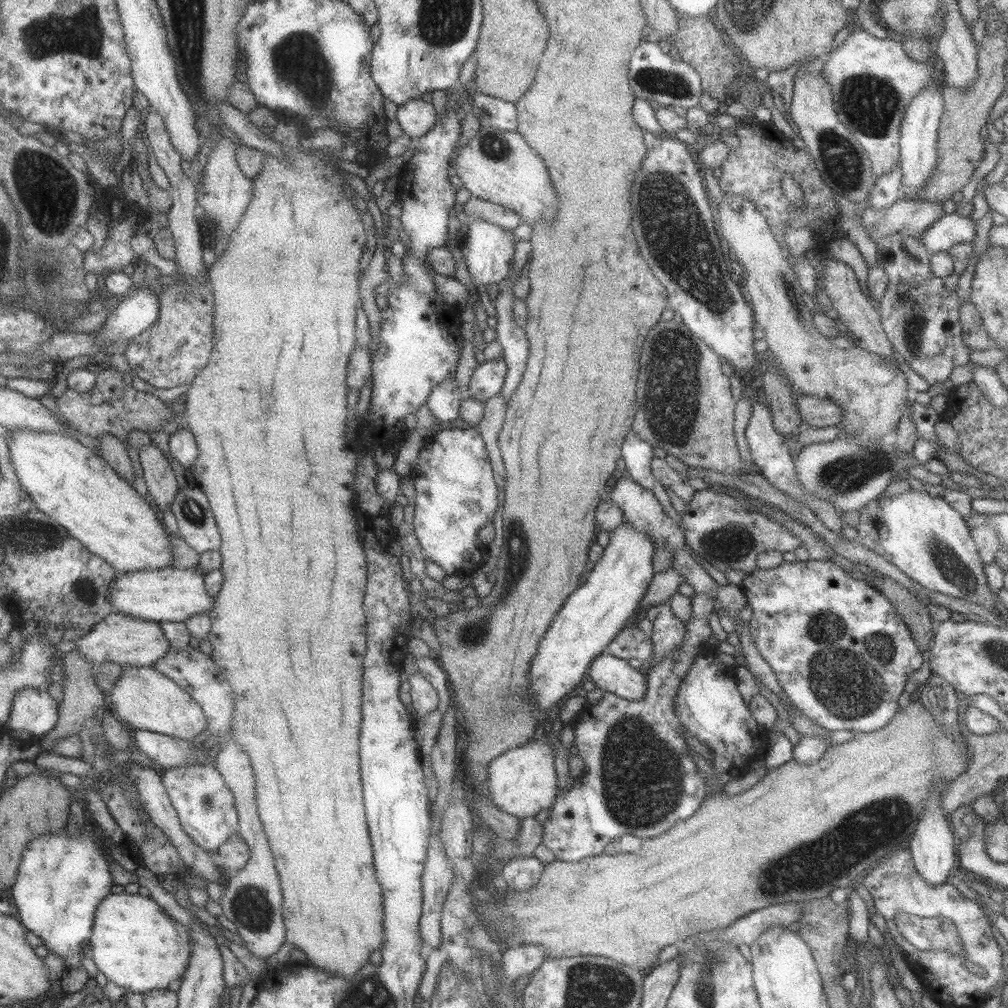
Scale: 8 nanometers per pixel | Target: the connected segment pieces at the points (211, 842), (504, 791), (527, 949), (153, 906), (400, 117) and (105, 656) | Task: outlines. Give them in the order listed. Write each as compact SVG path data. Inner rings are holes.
M188 766L187 768L167 768L160 770L162 785L171 806L177 813L184 833L206 852L215 854L219 846L232 834L237 833L237 815L232 792L226 787L222 776L214 766Z
M556 719L553 723L553 730L546 736L546 741L524 743L519 747L506 750L488 763L485 793L496 808L511 816L525 819L533 817L539 810L551 806L558 789L553 767L555 752L552 742L558 739L562 727L560 719Z
M539 946L505 947L501 951L500 970L505 978L516 980L537 970L545 957Z
M122 891L111 893L104 899L94 916L95 924L90 938L91 949L88 952L107 980L123 988L125 992L145 993L149 990L167 989L169 982L181 978L190 957L188 951L190 935L186 931L187 926L171 920L171 917L153 900L138 893L129 894Z
M411 99L396 108L396 119L403 133L411 140L423 136L436 121L435 109L422 99Z
M116 609L99 622L91 633L79 638L76 650L95 666L99 667L105 663L116 663L129 665L130 667L151 667L157 660L161 660L168 653L168 640L159 624L152 621L131 618L125 616Z

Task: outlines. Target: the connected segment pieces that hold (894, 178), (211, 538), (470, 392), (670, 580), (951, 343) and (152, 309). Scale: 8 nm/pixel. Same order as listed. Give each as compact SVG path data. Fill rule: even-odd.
M897 165L891 172L876 179L865 206L873 208L877 212L889 208L893 202L897 202L897 199L901 198L901 184L899 183L901 183L901 168Z
M198 489L179 490L170 509L176 518L180 538L195 552L202 553L220 547L220 534L207 497Z
M503 357L493 361L484 360L470 376L466 397L483 403L495 396L503 386L505 373L506 364Z
M672 568L654 574L646 586L636 610L641 610L641 608L645 610L647 606L656 606L656 604L668 600L673 593L677 592L677 587L681 583L683 583L682 576Z
M892 234L876 242L876 264L887 275L888 284L880 298L880 323L884 333L903 358L906 366L929 385L943 382L956 366L967 364L970 348L963 346L955 291L948 290L942 279L930 271L930 253L915 237ZM929 296L941 298L935 306L929 305Z
M138 286L111 309L100 329L91 332L102 342L100 346L128 340L149 328L157 318L156 294L149 288Z

